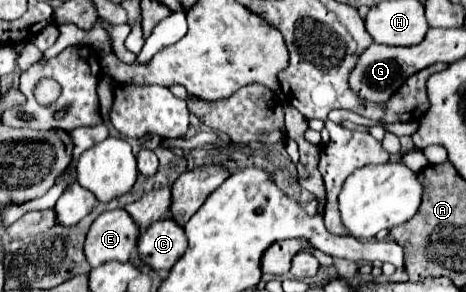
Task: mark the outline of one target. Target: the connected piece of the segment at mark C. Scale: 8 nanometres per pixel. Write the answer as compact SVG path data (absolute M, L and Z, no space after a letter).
M172 218L154 222L138 240L140 258L154 270L170 270L184 256L186 248L186 232Z

